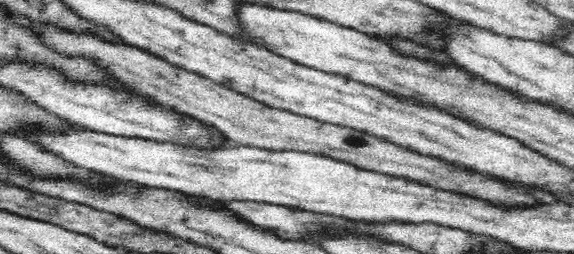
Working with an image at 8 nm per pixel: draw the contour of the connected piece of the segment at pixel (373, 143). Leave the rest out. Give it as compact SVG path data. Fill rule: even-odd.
M23 19L21 21L36 29L50 47L56 47L59 52L67 56L81 54L93 57L94 60L105 65L113 76L120 78L123 84L130 85L139 93L145 94L148 98L152 97L168 105L169 108L185 112L202 124L232 139L235 145L265 148L271 151L310 152L332 160L340 160L346 164L353 164L362 170L413 180L429 188L486 201L498 208L534 208L541 207L543 204L527 188L513 186L512 183L507 184L506 181L496 179L492 175L488 176L470 169L460 169L442 159L411 151L363 131L319 122L308 116L300 116L268 106L214 83L197 73L172 65L138 46L134 47L125 43L110 44L90 35L72 34L58 28L33 24Z

